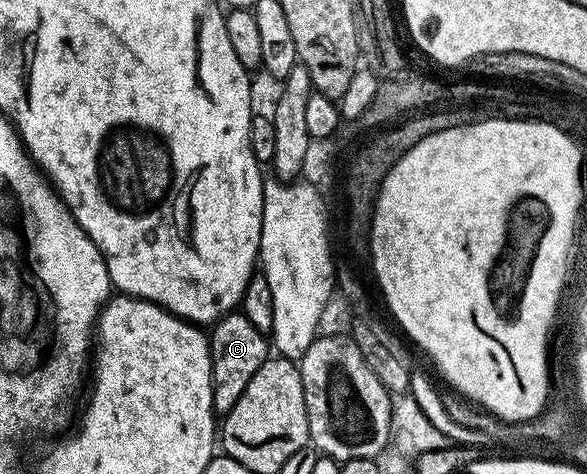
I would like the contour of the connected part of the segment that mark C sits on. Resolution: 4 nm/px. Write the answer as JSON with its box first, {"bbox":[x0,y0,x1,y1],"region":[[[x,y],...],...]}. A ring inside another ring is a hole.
{"bbox":[208,311,272,415],"region":[[[241,311],[227,313],[214,322],[208,333],[210,339],[210,358],[212,359],[212,379],[214,380],[214,412],[225,415],[236,407],[236,399],[244,395],[244,387],[252,380],[252,375],[271,356],[272,345],[267,334],[256,331]]]}

